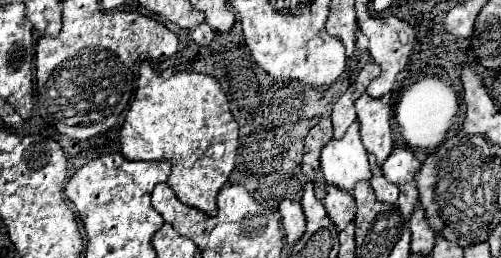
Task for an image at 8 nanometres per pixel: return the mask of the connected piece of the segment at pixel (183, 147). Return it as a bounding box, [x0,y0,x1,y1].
[119,67,239,215]

